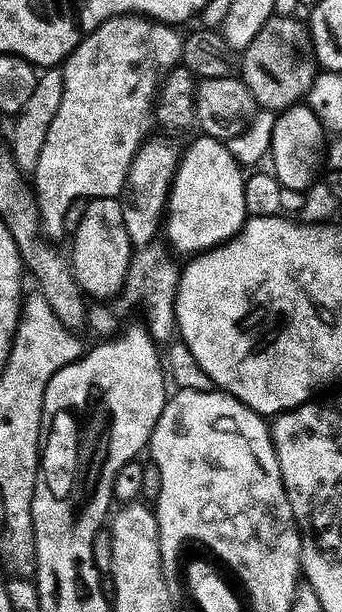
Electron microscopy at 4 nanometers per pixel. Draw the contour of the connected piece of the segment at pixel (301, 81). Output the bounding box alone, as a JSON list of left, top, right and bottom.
[240,28,316,113]

